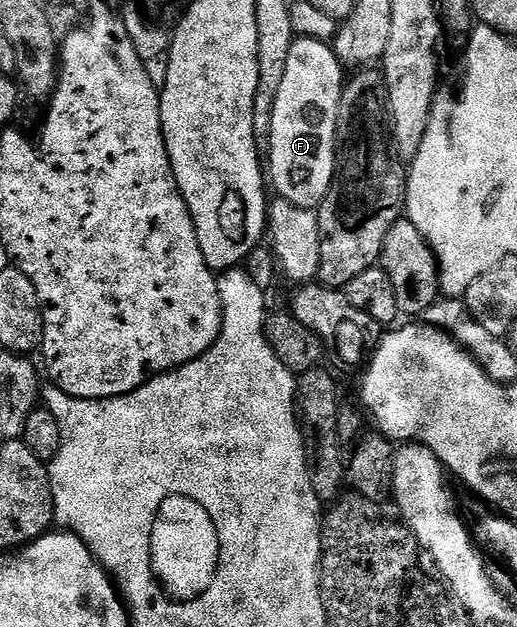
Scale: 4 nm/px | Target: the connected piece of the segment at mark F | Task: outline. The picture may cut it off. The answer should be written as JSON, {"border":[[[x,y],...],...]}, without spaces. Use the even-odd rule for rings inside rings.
{"border":[[[296,37],[295,43],[289,48],[289,68],[285,68],[285,80],[281,80],[281,92],[277,94],[277,104],[273,110],[271,117],[271,137],[269,145],[271,145],[271,162],[269,158],[269,182],[273,187],[274,193],[280,198],[289,200],[298,206],[308,208],[318,208],[323,204],[324,196],[331,191],[331,182],[335,179],[337,169],[337,139],[339,136],[339,109],[341,108],[341,96],[343,95],[343,87],[345,85],[345,67],[339,62],[339,57],[334,49],[326,41],[321,39]]]}

